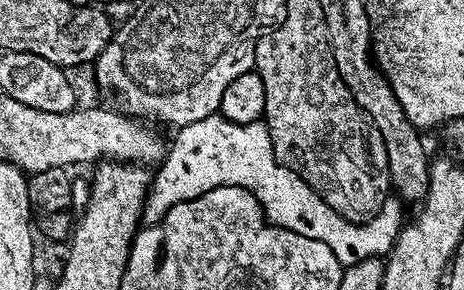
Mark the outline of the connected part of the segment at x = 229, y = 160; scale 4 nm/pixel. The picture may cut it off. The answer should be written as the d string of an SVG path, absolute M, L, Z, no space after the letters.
M215 114L200 122L181 125L175 132L178 133L174 136L174 145L169 145L166 165L159 170L154 189L151 192L149 189L145 197L147 213L157 208L165 210L182 200L194 199L214 187L240 186L254 193L270 223L296 234L304 234L307 238L319 239L332 248L333 254L344 266L385 257L398 241L398 233L404 227L404 204L401 199L383 199L380 209L365 222L346 219L334 212L332 206L322 200L317 190L293 167L274 161L274 139L270 137L265 123L237 124Z

